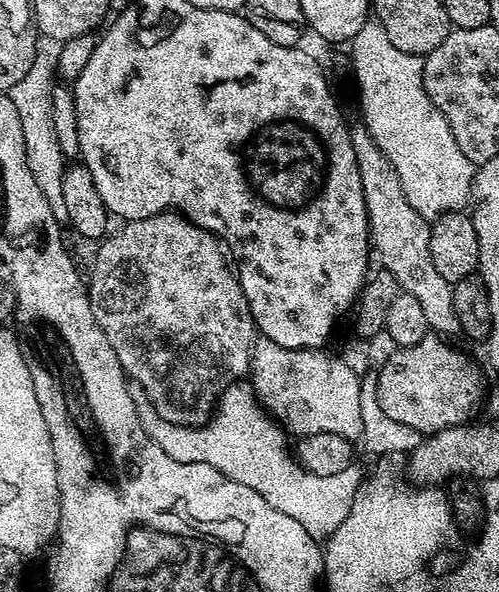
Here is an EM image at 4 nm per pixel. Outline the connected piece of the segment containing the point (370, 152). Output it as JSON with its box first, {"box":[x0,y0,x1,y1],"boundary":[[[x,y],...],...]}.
{"box":[348,122,460,337],"boundary":[[[353,122],[348,128],[350,145],[354,145],[354,157],[358,161],[358,173],[362,181],[362,193],[366,201],[368,214],[368,230],[370,243],[380,254],[382,267],[389,270],[397,281],[399,290],[405,295],[415,297],[418,305],[422,305],[422,313],[426,313],[426,321],[433,332],[444,337],[452,337],[460,331],[460,322],[454,313],[452,304],[452,284],[434,269],[434,261],[430,253],[429,220],[423,219],[406,201],[406,193],[402,193],[402,181],[398,181],[398,173],[394,165],[390,165],[390,157],[378,149],[374,137],[370,137],[363,122]]]}

